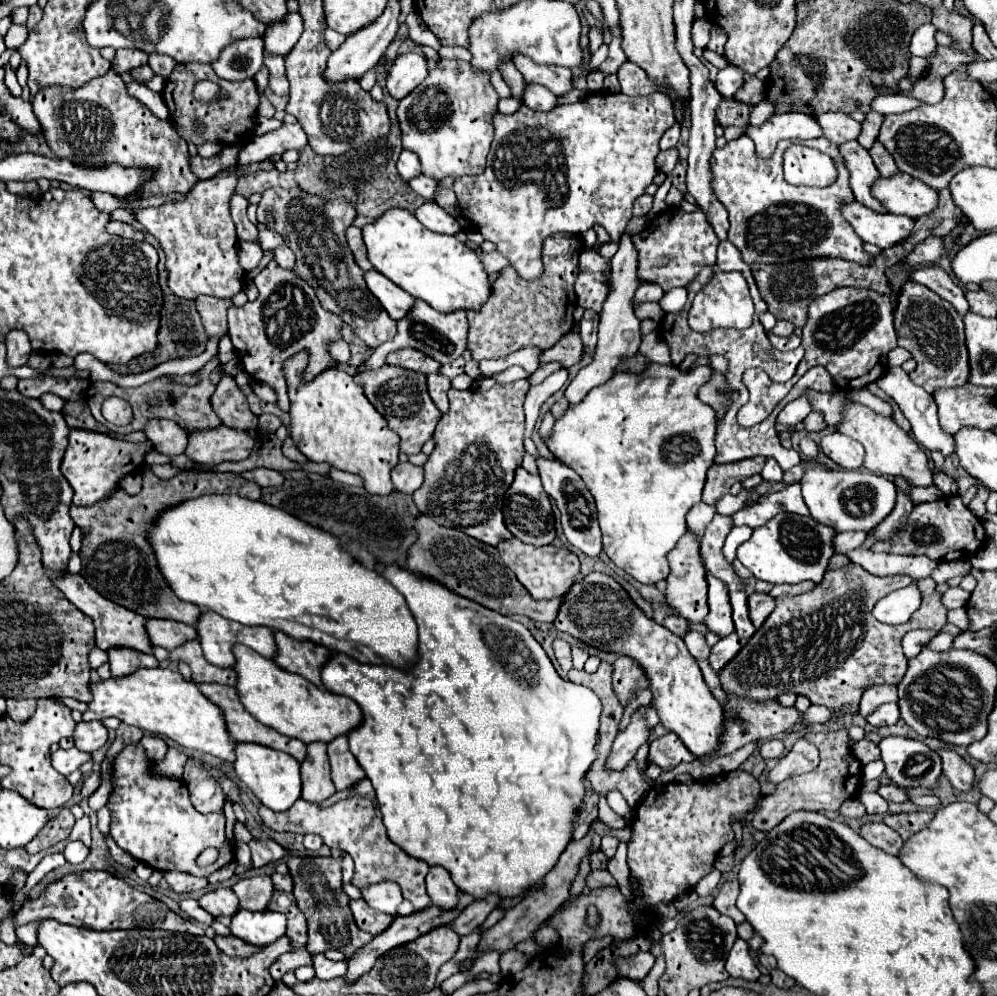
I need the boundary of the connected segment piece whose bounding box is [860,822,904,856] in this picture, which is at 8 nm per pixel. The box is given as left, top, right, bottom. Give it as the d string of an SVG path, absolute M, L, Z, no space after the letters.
M870 822L870 824L864 824L862 830L860 830L860 836L866 838L870 844L874 844L876 848L882 848L884 852L888 854L898 854L900 848L902 848L902 838L892 830L888 828L886 824L882 822Z

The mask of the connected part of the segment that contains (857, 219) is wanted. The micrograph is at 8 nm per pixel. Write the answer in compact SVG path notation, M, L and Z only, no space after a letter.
M858 200L840 204L842 216L852 224L854 232L870 244L876 244L878 248L890 248L890 244L902 242L912 232L914 220L906 216L894 216L890 212L874 212L872 208L866 208L864 204L858 204Z

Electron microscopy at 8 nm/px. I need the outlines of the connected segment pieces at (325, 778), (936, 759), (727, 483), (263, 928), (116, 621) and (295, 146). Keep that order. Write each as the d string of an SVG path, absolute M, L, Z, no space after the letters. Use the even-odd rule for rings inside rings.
M314 742L308 746L306 760L300 762L300 776L302 776L302 798L308 802L318 804L336 792L330 780L326 744Z
M888 736L878 742L878 748L882 752L882 760L886 764L886 774L892 782L896 782L900 788L916 788L916 786L936 786L940 774L942 774L942 760L936 750L928 748L920 740L912 738L900 738L900 736ZM914 764L924 764L926 770L920 776L910 776L908 768Z
M764 456L746 458L746 460L740 460L740 462L728 462L728 464L714 464L708 470L706 486L704 486L704 492L702 492L702 502L704 504L716 504L716 500L720 496L724 496L732 488L734 482L744 480L752 474L760 474L764 464L766 464Z
M238 910L232 916L230 930L236 938L246 940L248 944L266 946L278 940L286 932L286 916L282 912L250 912L250 910Z
M44 566L44 572L50 576L50 580L54 580L54 584L64 592L64 596L78 606L86 616L90 616L94 620L96 626L96 646L102 650L108 650L112 646L128 646L140 652L152 652L152 644L148 640L146 628L144 628L144 618L138 616L136 612L130 612L128 608L122 608L120 604L114 604L110 600L106 600L104 596L100 596L86 580L82 574L72 574L72 572L54 572L52 568Z
M282 124L278 130L264 136L252 136L250 142L240 150L240 164L262 162L272 154L282 154L286 150L302 150L308 146L308 136L300 124Z

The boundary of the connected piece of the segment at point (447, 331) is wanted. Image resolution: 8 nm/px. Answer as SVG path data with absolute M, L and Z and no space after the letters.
M416 300L414 308L410 308L410 312L402 320L398 320L398 336L392 342L386 342L386 344L378 346L374 350L374 354L366 360L366 366L362 366L360 370L384 366L386 364L386 356L390 352L396 352L396 350L402 350L402 348L420 350L426 356L438 360L440 364L448 364L454 358L462 356L462 352L466 350L466 334L468 334L468 322L466 322L466 314L464 312L442 314L442 312L434 312L434 308L430 308L430 304L426 304L424 300Z

